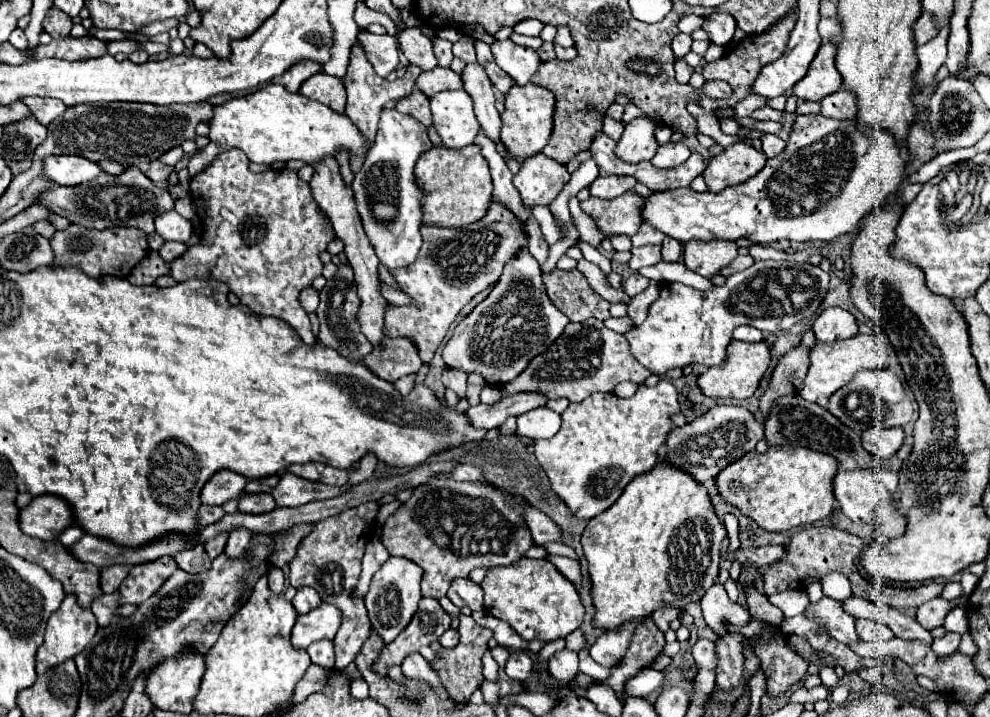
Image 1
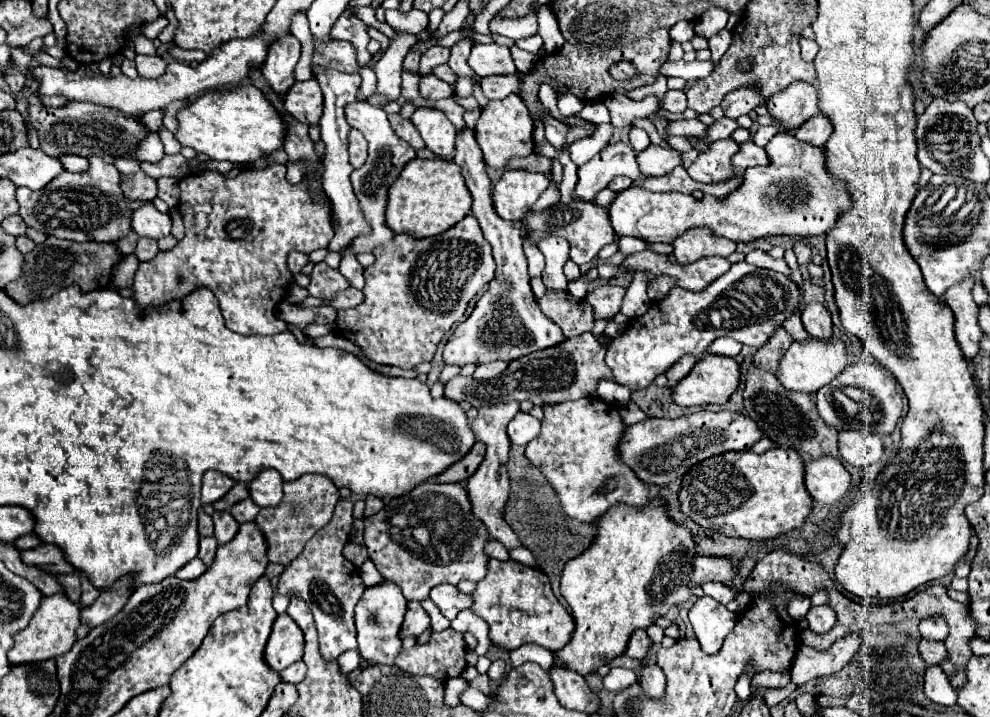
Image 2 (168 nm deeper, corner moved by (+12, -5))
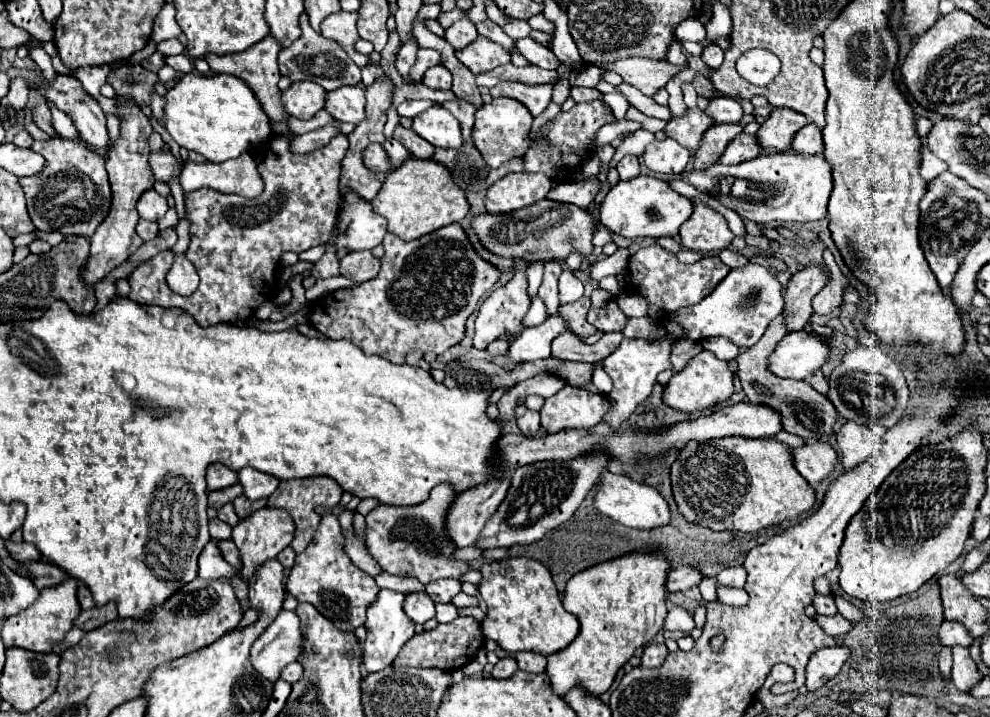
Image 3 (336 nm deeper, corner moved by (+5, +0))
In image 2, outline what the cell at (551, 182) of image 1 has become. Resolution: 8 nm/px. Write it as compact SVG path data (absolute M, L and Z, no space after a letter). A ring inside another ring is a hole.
M506 170L492 188L492 204L496 204L498 216L518 222L520 216L524 216L548 188L548 184L550 182L544 174Z

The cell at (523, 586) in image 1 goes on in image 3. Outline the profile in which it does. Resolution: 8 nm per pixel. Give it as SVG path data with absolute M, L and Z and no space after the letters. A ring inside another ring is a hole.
M511 557L511 559L487 559L481 567L483 581L479 585L481 599L487 603L487 617L481 623L483 635L487 639L493 639L497 645L501 645L509 653L517 651L535 651L543 655L551 655L563 647L567 647L579 633L579 619L563 609L557 587L551 579L551 573L547 567L537 563L535 559L527 557Z

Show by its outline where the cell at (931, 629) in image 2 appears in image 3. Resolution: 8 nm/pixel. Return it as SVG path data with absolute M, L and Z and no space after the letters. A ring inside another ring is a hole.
M945 621L939 627L939 641L941 645L963 645L963 647L969 647L973 643L973 639L967 635L967 629L955 621Z

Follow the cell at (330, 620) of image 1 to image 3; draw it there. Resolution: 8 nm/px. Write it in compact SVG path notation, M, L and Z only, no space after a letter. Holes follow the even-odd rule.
M281 611L277 619L263 631L251 647L253 667L269 681L279 679L279 671L299 659L303 651L303 635L295 611Z

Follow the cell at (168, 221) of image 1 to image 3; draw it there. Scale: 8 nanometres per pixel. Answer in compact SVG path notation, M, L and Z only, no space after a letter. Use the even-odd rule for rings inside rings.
M155 189L145 191L145 193L141 195L141 199L137 201L137 211L139 211L139 217L141 217L141 219L159 221L159 219L163 219L165 213L167 213L167 199L161 197Z

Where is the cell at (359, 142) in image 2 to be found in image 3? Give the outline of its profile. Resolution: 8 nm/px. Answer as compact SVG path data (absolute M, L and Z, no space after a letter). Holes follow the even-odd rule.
M371 143L363 151L363 163L373 173L385 173L389 169L389 159L387 159L387 155L379 143Z

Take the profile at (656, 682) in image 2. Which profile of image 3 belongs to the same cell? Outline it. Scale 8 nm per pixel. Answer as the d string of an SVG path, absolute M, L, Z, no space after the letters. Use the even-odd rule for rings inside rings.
M651 643L645 647L645 653L641 657L641 667L643 669L655 669L661 667L667 657L667 647L663 643Z

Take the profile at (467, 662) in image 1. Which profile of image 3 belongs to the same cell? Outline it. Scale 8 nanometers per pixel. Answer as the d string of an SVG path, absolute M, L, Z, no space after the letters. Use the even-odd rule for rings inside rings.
M459 617L447 625L437 625L433 631L413 635L403 645L403 649L395 657L393 665L405 665L405 667L431 665L431 667L439 667L439 669L451 673L451 671L457 671L463 665L471 663L475 659L477 651L481 649L481 645L483 645L483 633L481 633L481 627L477 625L477 621L473 617Z

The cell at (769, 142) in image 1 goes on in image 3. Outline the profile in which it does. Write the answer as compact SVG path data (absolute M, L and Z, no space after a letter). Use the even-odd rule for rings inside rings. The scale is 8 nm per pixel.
M739 133L731 141L731 147L727 147L727 151L723 153L723 159L719 159L719 163L735 165L735 163L743 163L743 161L749 161L749 159L755 159L759 155L763 155L763 147L759 145L757 137L751 137L747 133Z

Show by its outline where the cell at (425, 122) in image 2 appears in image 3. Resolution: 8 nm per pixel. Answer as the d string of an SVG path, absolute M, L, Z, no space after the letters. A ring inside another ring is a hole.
M433 105L431 109L417 115L413 119L413 131L417 131L417 135L435 147L453 149L463 145L459 121L441 105Z

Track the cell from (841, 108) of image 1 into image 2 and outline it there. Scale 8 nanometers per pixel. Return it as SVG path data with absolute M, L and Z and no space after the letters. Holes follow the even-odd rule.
M818 114L818 116L812 116L808 122L804 122L798 130L796 130L796 138L800 142L806 142L806 144L812 144L816 148L822 148L824 142L828 140L828 136L832 134L832 124L826 116Z

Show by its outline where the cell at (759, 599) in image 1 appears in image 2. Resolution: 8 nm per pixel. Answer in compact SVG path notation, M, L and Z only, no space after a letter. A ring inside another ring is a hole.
M696 556L692 562L692 580L688 582L688 588L700 586L708 580L732 584L732 578L736 578L736 564L732 564L726 558L718 556Z

